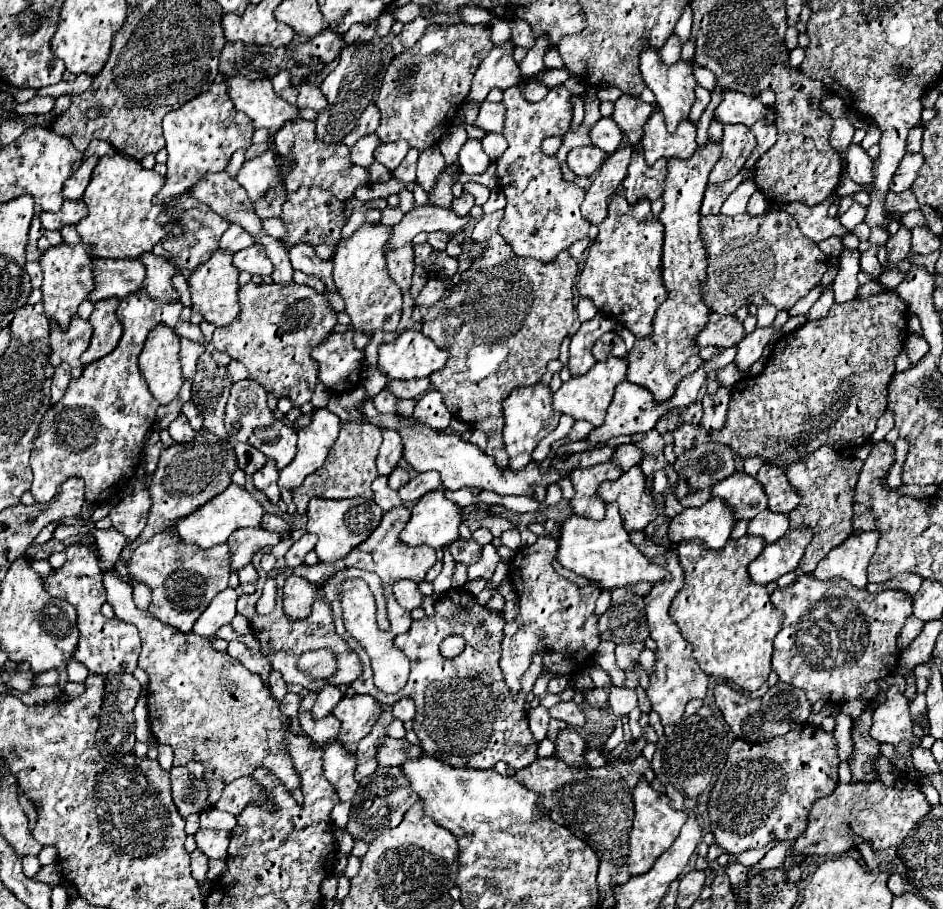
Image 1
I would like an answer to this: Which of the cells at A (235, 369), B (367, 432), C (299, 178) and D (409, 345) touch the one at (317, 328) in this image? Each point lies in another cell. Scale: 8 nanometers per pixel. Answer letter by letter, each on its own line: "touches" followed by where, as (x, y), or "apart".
A: touches (243, 365)
B: apart
C: apart
D: apart

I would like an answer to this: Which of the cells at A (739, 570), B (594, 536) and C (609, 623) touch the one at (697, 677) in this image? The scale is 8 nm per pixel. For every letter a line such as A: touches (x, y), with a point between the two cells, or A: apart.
A: touches (675, 622)
B: touches (664, 567)
C: touches (645, 616)

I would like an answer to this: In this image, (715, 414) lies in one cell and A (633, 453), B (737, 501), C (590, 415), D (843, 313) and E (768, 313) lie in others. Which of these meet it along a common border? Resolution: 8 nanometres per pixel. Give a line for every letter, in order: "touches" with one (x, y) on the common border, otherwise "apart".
A: apart
B: apart
C: apart
D: touches (726, 416)
E: apart

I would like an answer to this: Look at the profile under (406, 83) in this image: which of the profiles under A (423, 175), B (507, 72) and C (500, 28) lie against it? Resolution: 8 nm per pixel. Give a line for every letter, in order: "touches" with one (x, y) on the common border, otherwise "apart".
A: touches (429, 147)
B: touches (476, 70)
C: touches (490, 34)

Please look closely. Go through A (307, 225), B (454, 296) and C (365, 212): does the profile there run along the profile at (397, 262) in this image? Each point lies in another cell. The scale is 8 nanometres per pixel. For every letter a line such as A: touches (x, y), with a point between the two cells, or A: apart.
A: apart
B: apart
C: apart

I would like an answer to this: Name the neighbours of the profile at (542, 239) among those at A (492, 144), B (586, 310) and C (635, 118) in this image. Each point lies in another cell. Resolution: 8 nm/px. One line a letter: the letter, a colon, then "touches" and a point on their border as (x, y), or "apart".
A: touches (505, 149)
B: apart
C: apart

